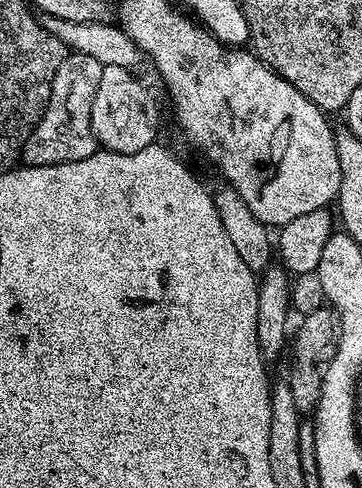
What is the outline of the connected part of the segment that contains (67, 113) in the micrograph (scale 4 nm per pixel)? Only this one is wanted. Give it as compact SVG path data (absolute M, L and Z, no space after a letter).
M70 52L63 59L63 63L59 63L59 71L55 71L55 83L51 83L51 95L47 107L43 111L43 115L39 119L39 123L31 131L31 135L27 139L27 143L21 148L21 161L25 165L58 165L59 163L71 163L79 159L87 159L92 153L98 152L97 137L93 134L91 127L91 106L95 104L95 91L99 91L99 78L103 76L103 65L98 60L88 55Z

